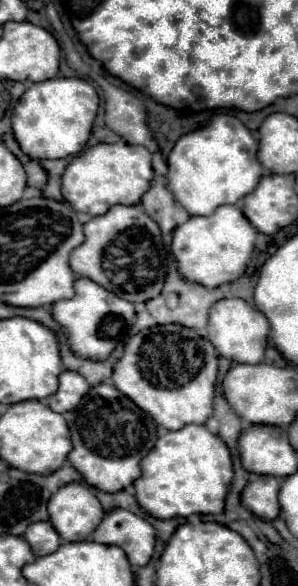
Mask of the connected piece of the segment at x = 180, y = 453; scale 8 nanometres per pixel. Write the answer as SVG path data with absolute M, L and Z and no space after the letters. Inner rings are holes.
M188 424L156 440L152 452L140 462L142 476L134 482L136 500L154 518L188 518L190 514L220 514L234 480L228 446L206 426Z

